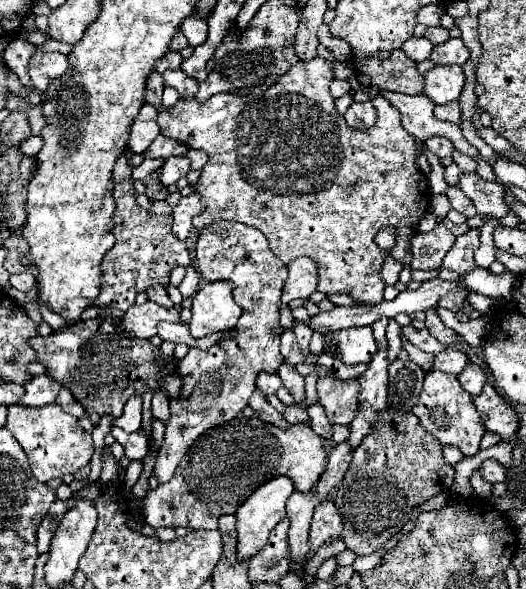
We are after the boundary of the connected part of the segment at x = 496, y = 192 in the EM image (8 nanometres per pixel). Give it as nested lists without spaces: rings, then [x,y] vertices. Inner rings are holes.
[[[462,174],[460,188],[472,200],[478,214],[488,214],[490,218],[496,218],[496,220],[508,214],[502,184],[486,182],[478,174]]]

